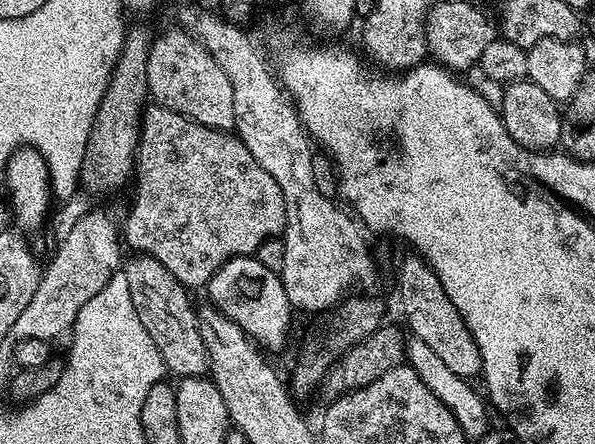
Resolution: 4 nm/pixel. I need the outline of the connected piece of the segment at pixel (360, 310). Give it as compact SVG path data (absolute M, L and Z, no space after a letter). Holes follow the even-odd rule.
M349 295L335 306L336 326L329 331L323 341L312 337L300 349L296 357L296 366L292 369L292 381L290 377L290 389L297 398L304 397L308 392L315 390L323 382L328 368L336 362L337 355L349 349L351 345L357 345L363 337L369 337L375 329L385 324L384 305L376 297L364 297L368 295ZM324 349L328 353L324 353Z

